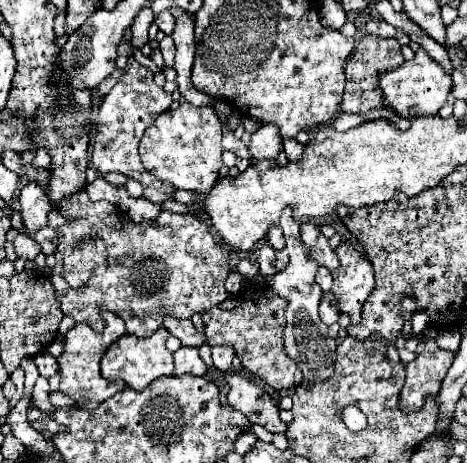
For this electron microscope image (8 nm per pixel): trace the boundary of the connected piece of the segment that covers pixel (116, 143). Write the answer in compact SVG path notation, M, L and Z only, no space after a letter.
M129 57L121 79L107 93L107 97L101 101L97 121L95 121L97 133L95 133L95 141L93 141L93 149L91 149L91 163L93 163L95 171L99 171L99 173L117 171L117 173L123 173L125 177L139 181L143 185L143 197L151 203L157 203L157 205L167 201L167 199L173 199L177 189L175 189L175 185L157 181L141 165L137 147L139 147L139 139L143 137L145 129L155 121L157 115L161 115L163 111L169 109L171 101L173 101L171 93L167 93L155 85L153 73L147 67L143 67L139 61Z

